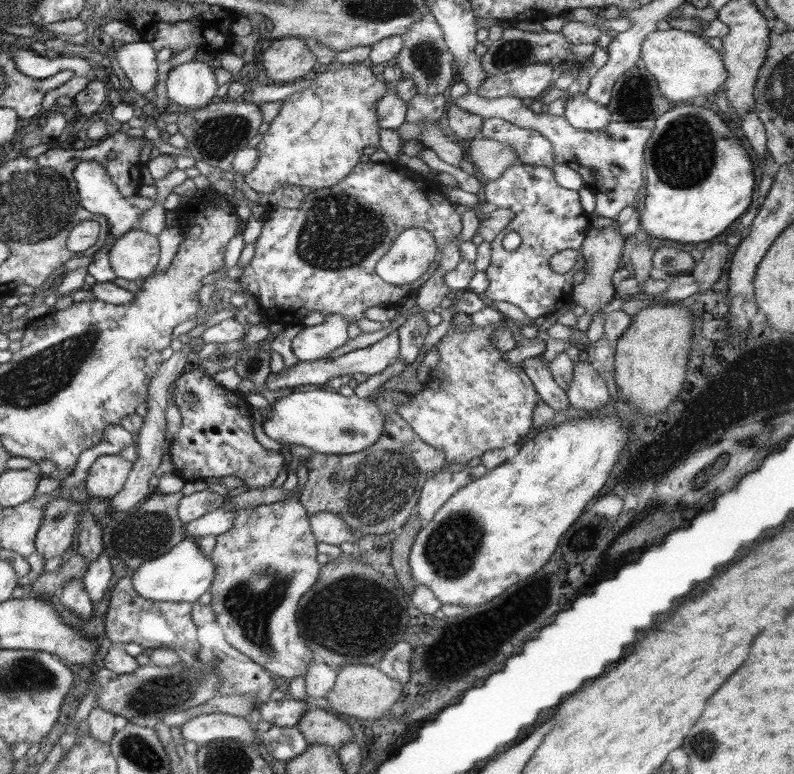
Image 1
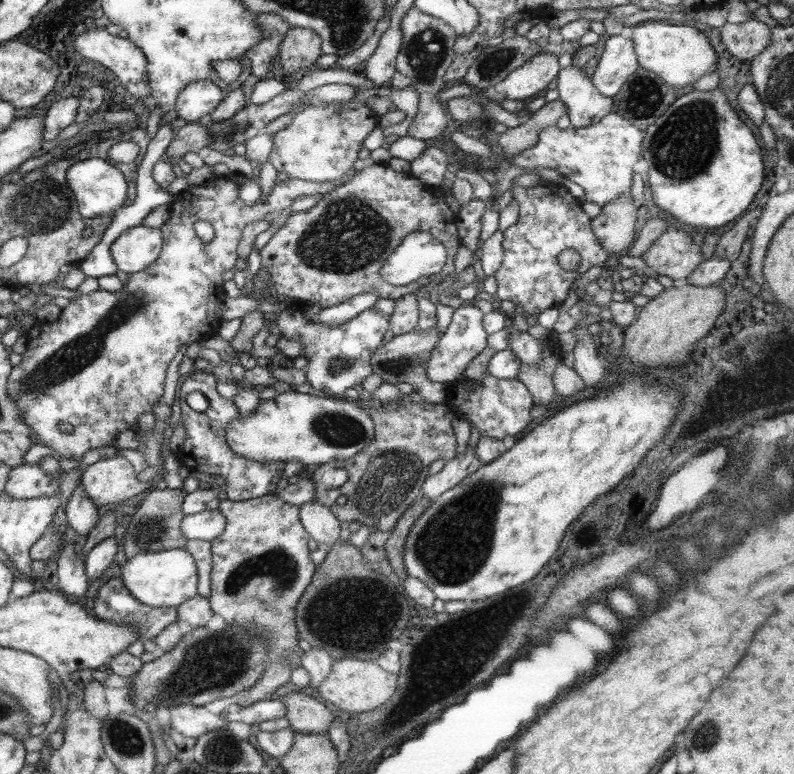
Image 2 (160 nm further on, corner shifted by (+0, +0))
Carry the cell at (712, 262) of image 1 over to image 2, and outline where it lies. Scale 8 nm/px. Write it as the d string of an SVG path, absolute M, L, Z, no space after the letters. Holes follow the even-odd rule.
M758 206L740 218L728 232L720 237L714 255L733 261L740 254L740 247L748 236L748 229L755 226L762 211L763 207Z

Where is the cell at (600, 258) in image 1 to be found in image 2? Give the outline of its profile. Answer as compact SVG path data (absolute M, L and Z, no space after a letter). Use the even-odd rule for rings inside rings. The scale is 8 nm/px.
M622 194L620 198L604 204L600 214L591 219L591 227L594 234L599 238L600 244L604 247L609 258L615 257L616 254L625 254L628 248L633 244L635 237L634 224L641 213L641 205L635 202L631 194Z

